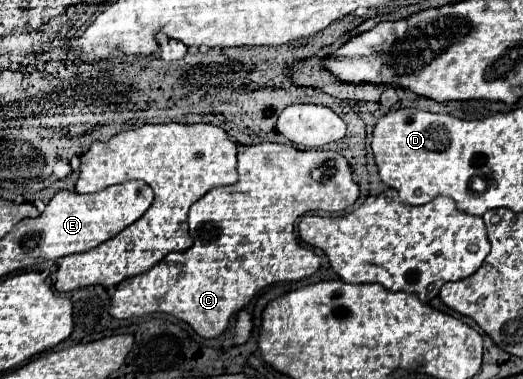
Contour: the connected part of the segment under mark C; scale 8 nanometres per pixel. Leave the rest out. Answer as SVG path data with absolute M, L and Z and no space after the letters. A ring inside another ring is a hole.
M262 142L246 146L238 152L238 174L240 180L236 184L214 188L190 206L188 226L194 240L192 248L182 254L168 254L148 272L126 278L116 286L110 316L132 318L152 312L166 312L188 322L202 338L216 338L226 330L228 320L238 314L258 290L276 282L296 282L312 276L318 270L320 258L312 250L300 246L294 226L298 216L308 212L342 212L356 202L358 184L352 178L346 158L330 150L302 152L288 144ZM322 166L324 178L314 178L314 172Z

